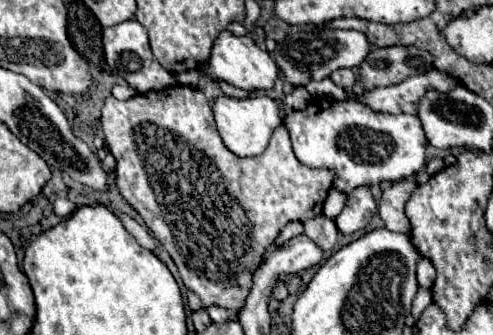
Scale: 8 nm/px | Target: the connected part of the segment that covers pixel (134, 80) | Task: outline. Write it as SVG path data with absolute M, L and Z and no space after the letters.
M127 20L117 26L103 30L103 52L105 62L111 68L111 72L119 74L135 92L151 92L151 90L163 90L169 86L175 86L177 80L171 72L167 72L151 54L147 30L137 20Z

